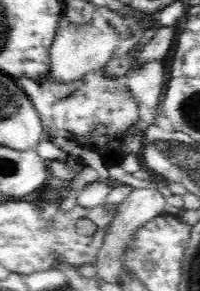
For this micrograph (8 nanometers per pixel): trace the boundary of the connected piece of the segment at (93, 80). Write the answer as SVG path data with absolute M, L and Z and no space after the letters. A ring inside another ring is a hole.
M87 73L83 77L71 81L68 84L72 90L70 96L64 99L58 99L52 105L52 126L71 133L71 135L83 135L83 141L78 144L95 151L105 163L105 167L115 167L120 165L125 158L123 152L123 139L127 135L127 129L139 121L143 114L137 100L133 98L130 91L119 91L117 80L108 77L105 73L102 75L96 73ZM104 123L108 128L104 134L93 134L95 125Z

